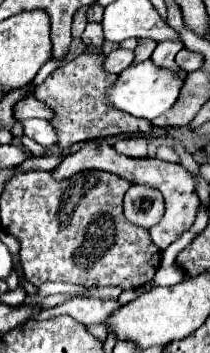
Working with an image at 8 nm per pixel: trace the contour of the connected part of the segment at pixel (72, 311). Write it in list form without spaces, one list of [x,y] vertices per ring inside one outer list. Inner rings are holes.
[[[71,298],[55,308],[45,308],[37,312],[31,320],[43,320],[53,318],[61,314],[69,314],[81,324],[105,324],[107,314],[113,314],[117,310],[119,300],[99,300],[99,298]]]

